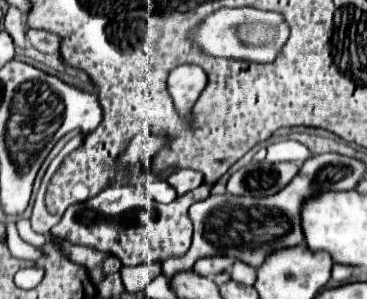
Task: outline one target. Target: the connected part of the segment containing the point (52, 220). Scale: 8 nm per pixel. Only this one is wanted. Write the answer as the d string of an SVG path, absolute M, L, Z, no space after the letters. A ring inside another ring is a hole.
M53 162L53 166L47 170L43 182L41 182L41 188L39 188L39 194L37 194L37 200L33 204L33 214L31 214L31 226L35 232L41 232L41 234L49 234L49 230L59 222L59 216L55 214L49 214L47 208L45 208L45 188L49 184L49 178L55 170L57 162Z

